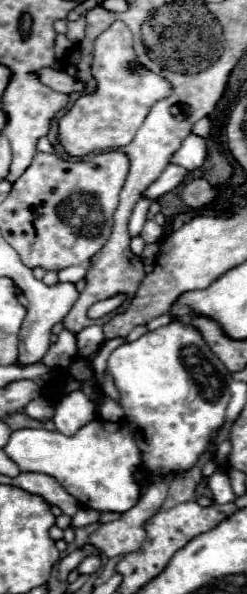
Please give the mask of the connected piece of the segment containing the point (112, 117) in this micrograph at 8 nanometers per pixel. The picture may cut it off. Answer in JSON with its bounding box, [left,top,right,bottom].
[56,20,170,158]

